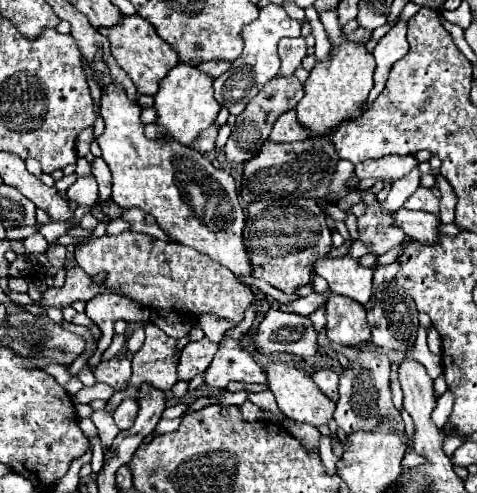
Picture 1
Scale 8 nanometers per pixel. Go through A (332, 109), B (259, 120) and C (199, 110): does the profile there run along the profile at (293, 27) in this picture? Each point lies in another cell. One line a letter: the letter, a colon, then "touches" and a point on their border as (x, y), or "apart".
A: apart
B: touches (256, 94)
C: touches (213, 94)

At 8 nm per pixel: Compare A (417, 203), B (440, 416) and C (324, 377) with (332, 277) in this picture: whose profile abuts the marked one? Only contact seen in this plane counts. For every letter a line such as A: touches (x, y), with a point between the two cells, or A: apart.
A: apart
B: apart
C: apart

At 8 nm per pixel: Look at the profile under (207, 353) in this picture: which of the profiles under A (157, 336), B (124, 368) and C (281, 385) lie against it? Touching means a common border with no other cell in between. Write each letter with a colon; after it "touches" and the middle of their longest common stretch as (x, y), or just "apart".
A: touches (177, 366)
B: apart
C: apart

